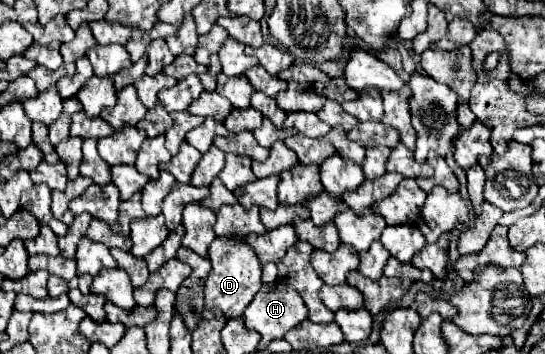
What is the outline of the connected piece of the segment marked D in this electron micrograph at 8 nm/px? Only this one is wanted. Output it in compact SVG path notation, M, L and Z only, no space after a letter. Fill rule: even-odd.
M214 240L208 248L208 258L212 262L212 270L206 278L206 308L220 308L224 318L240 318L244 308L250 304L254 294L262 286L262 266L256 260L256 254L246 244L232 244L230 240Z

